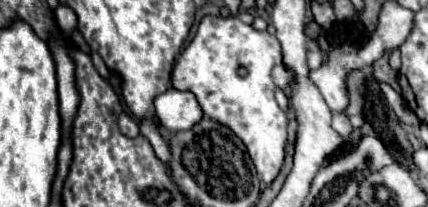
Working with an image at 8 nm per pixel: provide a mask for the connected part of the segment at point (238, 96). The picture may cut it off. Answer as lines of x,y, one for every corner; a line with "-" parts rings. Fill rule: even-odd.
203,16
199,28
189,42
189,46
181,52
175,68
173,68
173,88
189,90
197,96
201,108
209,118
217,118
217,122
229,126
247,146
249,156
261,176
261,180
269,186
281,170
285,160
285,142
287,142
287,116
275,102
275,84
271,80
271,68
281,64
281,46
277,38
269,32
259,32
249,24
243,24
239,18
223,18
223,16
-
239,68
247,70
247,76
239,76

